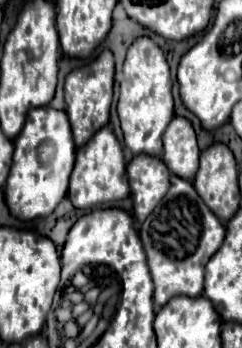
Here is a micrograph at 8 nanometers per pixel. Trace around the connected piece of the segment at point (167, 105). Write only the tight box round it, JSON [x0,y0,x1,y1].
[117,36,173,156]

